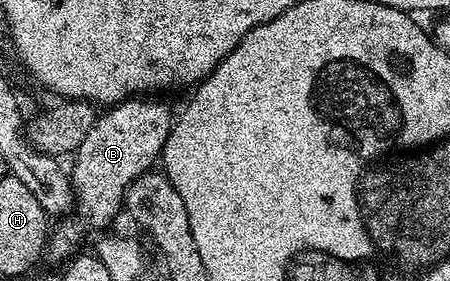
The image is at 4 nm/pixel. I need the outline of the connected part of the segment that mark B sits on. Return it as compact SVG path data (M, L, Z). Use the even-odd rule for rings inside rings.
M129 98L110 106L87 131L86 138L73 155L73 167L71 165L69 169L75 213L78 213L82 222L62 220L62 225L50 232L47 238L47 257L51 260L68 262L82 248L81 236L85 233L85 225L101 229L97 231L108 230L119 211L122 212L129 185L158 162L175 117L171 115L170 107L157 99Z

